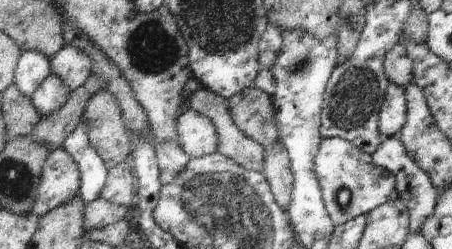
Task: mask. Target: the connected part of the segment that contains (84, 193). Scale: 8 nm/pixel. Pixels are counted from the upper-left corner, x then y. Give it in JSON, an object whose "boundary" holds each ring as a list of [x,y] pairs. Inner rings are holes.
{"boundary":[[[80,119],[76,129],[63,141],[62,148],[78,164],[81,175],[79,194],[87,204],[101,195],[108,168],[89,143],[87,121]]]}

